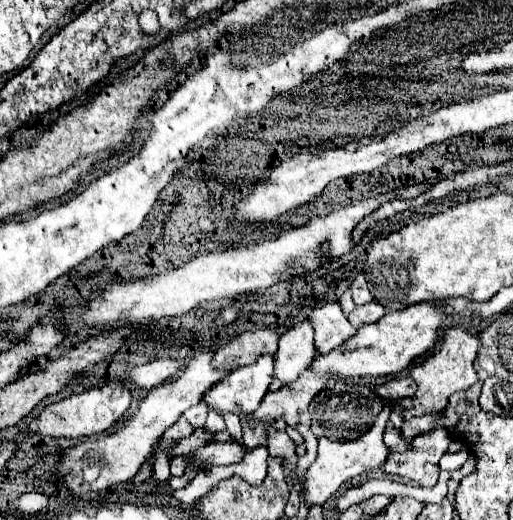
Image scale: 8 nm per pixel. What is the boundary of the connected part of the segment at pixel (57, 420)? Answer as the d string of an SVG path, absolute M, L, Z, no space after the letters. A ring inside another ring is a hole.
M107 382L103 386L89 388L81 394L73 394L61 402L45 406L35 420L29 424L29 432L43 438L43 436L53 436L53 438L79 438L79 436L93 436L101 434L107 428L111 428L129 408L131 404L131 392L129 386L121 382Z

